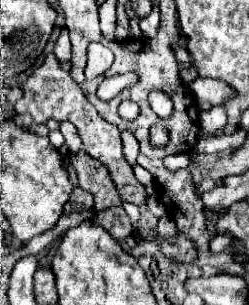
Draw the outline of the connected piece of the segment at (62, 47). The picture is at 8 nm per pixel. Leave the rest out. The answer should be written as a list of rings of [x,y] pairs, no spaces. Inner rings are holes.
[[[66,26],[60,28],[60,36],[58,36],[58,40],[56,40],[54,52],[56,52],[56,56],[58,56],[60,62],[70,61],[70,56],[72,56],[72,46],[70,46],[70,36],[68,36]]]

